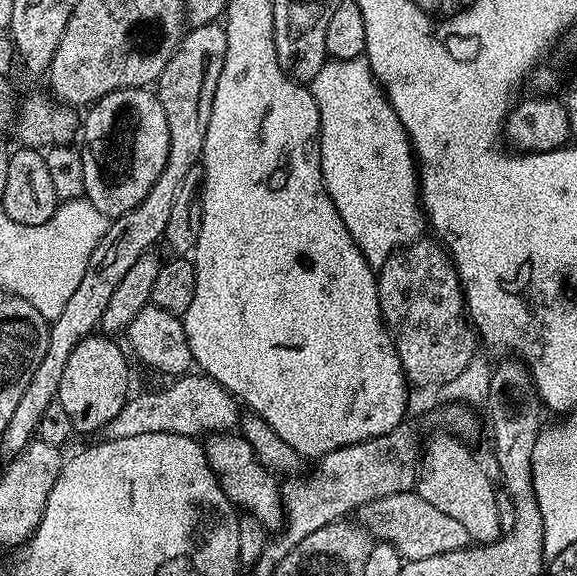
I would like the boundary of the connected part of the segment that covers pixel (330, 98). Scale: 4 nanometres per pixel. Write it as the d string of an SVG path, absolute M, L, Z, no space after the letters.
M365 57L327 60L320 72L316 72L316 76L308 83L308 89L320 112L318 147L322 182L330 194L332 204L336 204L336 212L340 212L340 220L344 220L352 240L358 245L368 264L381 268L391 254L423 237L424 211L420 205L414 147L410 145L410 138L400 124L392 104L387 100L386 93L374 79L370 63Z

